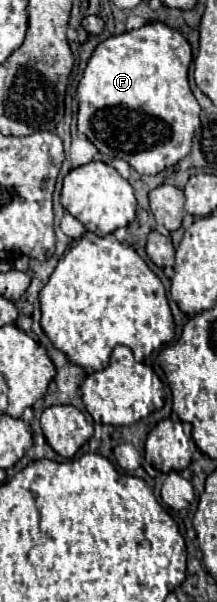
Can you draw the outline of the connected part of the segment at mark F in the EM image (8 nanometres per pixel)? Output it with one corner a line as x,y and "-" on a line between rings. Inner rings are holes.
152,21
140,29
124,31
98,43
84,75
78,83
78,131
84,133
108,159
120,157
140,175
156,175
192,149
194,129
200,125
200,105
188,85
188,67
192,61
190,43
170,25

